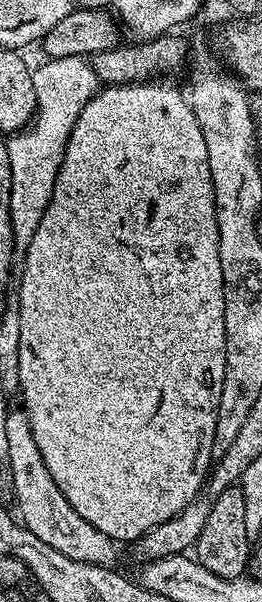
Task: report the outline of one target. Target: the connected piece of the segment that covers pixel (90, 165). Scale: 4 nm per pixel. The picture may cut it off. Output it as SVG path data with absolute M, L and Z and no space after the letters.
M147 81L147 82L141 82L141 83L130 83L130 84L118 84L118 85L116 85L116 86L107 86L107 85L104 85L104 86L101 86L101 87L100 87L100 88L99 88L99 90L97 90L97 92L96 92L96 96L94 96L94 98L93 98L93 99L91 99L91 101L90 101L90 102L89 102L89 103L88 103L88 104L87 104L87 105L86 105L86 109L82 109L82 113L81 113L81 114L80 114L80 116L79 116L79 117L78 117L78 121L77 121L77 122L76 122L76 124L75 124L75 125L74 125L74 129L73 129L73 130L72 130L72 132L71 132L71 133L70 133L70 137L69 137L69 138L68 138L68 144L67 144L67 145L66 145L66 149L65 149L65 150L64 150L64 160L63 160L63 161L62 161L62 162L60 162L60 172L59 172L59 173L58 173L58 177L57 177L57 178L56 178L56 184L55 184L55 185L54 185L54 193L53 193L53 194L52 194L52 200L51 200L51 201L50 201L50 205L49 205L49 206L48 206L48 208L47 208L47 209L46 209L46 213L45 213L45 214L44 214L44 215L43 215L43 216L42 216L42 217L41 217L41 219L39 219L39 221L37 221L37 223L36 223L36 228L35 228L35 229L34 229L34 237L33 237L33 238L32 238L32 240L31 240L31 241L30 241L30 245L29 245L29 246L28 246L28 247L27 247L27 249L26 249L26 250L25 250L25 251L24 251L24 252L23 252L23 255L24 255L24 272L22 272L22 273L21 273L21 275L20 275L20 272L19 272L19 275L18 275L18 283L19 283L19 279L20 279L20 303L19 303L19 302L18 302L18 310L19 310L19 313L20 313L20 336L19 336L19 337L18 337L18 373L19 373L19 374L20 374L20 389L19 389L19 394L20 394L20 395L21 395L21 396L23 396L23 395L24 395L24 403L22 403L22 409L23 409L23 410L24 410L24 411L25 411L25 412L27 412L27 414L28 414L28 420L29 420L29 421L30 421L30 429L31 429L31 430L32 430L32 432L33 432L33 433L34 433L34 439L35 439L35 440L36 440L36 441L38 441L38 449L39 449L39 450L40 450L40 452L41 452L41 453L42 453L42 459L43 459L43 460L44 460L44 461L46 461L46 469L50 469L50 477L54 477L54 485L58 485L58 489L62 489L62 493L63 493L63 494L64 494L64 496L65 496L65 497L66 497L66 501L70 501L70 505L74 505L74 509L75 509L75 510L76 510L76 512L77 512L77 513L78 513L78 517L86 517L86 521L90 521L90 525L94 525L94 529L102 529L102 533L106 533L106 534L107 534L107 535L109 535L109 537L110 537L110 538L112 538L112 539L114 539L114 540L117 540L117 541L123 541L123 539L129 539L129 541L135 541L135 540L138 540L138 539L141 539L141 537L142 537L142 536L143 536L143 535L144 535L144 534L145 534L145 533L147 533L147 531L149 531L149 530L150 530L150 529L154 529L154 525L162 525L162 521L170 521L170 517L174 517L174 516L175 516L175 515L176 515L176 514L178 514L178 512L180 512L180 511L181 511L181 510L182 510L182 509L186 509L186 505L187 505L187 504L188 504L188 503L190 503L190 502L192 502L192 500L193 500L193 499L195 499L195 498L196 498L196 496L197 496L197 495L199 495L199 494L201 494L201 491L202 491L202 488L203 488L203 487L204 487L204 486L205 486L205 483L206 483L206 480L207 480L207 479L208 479L208 478L209 478L209 475L210 475L210 468L211 468L211 467L212 467L212 465L213 465L213 463L214 463L214 460L213 460L213 458L212 458L212 446L213 446L213 445L214 445L214 425L218 425L218 400L219 400L219 399L220 399L220 398L221 398L221 397L222 397L222 377L226 377L226 321L225 321L225 320L224 320L224 282L223 282L223 281L222 281L222 261L221 261L221 260L220 260L220 258L219 258L219 257L218 257L218 221L217 221L217 220L216 220L216 202L215 202L215 201L214 201L214 185L213 185L213 184L212 184L212 182L211 182L211 181L210 181L210 161L209 161L209 160L208 160L208 158L207 158L207 157L206 157L206 137L202 137L202 129L201 129L201 128L200 128L200 126L199 126L199 125L198 125L198 121L197 121L197 120L196 120L196 118L195 118L195 117L194 117L194 113L193 113L193 112L192 112L192 104L191 104L191 102L190 102L190 99L189 99L189 96L188 96L188 95L187 95L187 94L185 94L185 92L184 92L184 95L183 95L183 93L182 93L182 92L180 92L180 91L179 91L179 89L178 89L178 88L176 88L176 87L171 87L171 85L170 85L170 84L168 84L168 83L158 83L158 82L160 82L160 81Z

